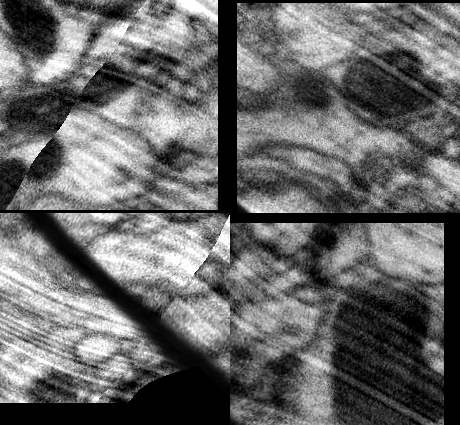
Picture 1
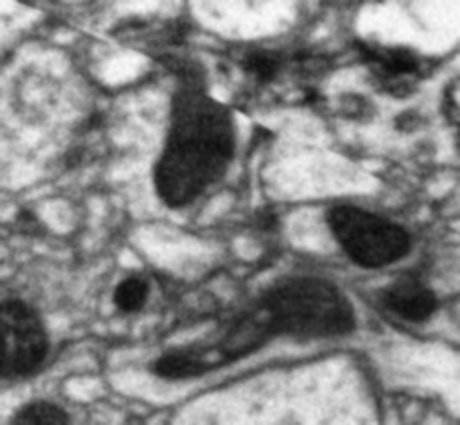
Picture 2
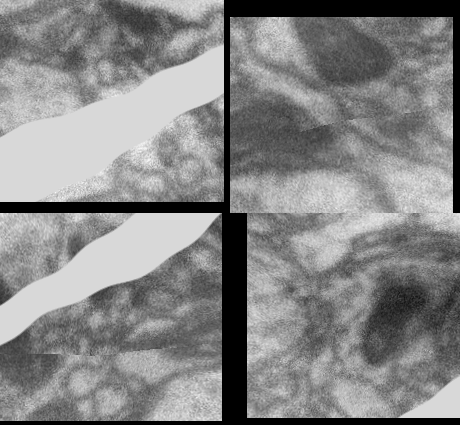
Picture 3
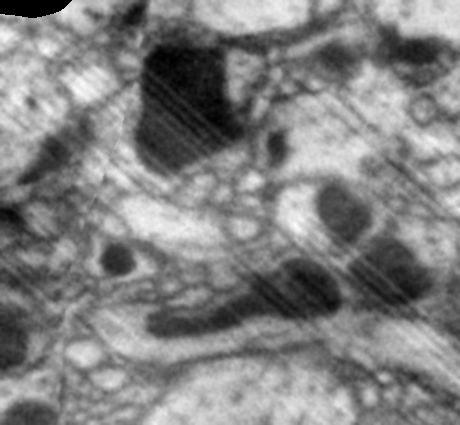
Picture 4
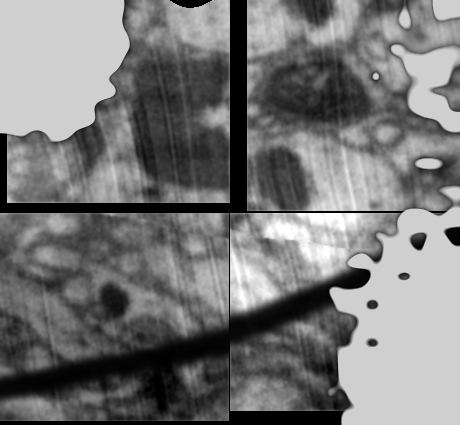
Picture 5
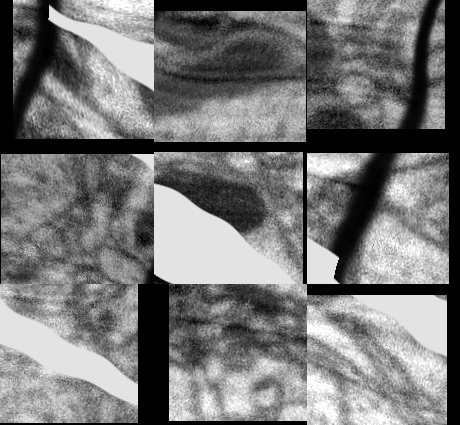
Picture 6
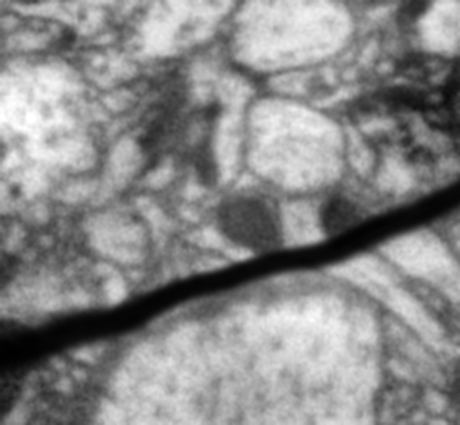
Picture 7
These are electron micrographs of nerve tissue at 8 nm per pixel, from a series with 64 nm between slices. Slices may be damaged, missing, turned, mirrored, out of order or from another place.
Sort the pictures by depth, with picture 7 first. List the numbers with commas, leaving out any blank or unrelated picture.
7, 6, 3, 2, 4, 1, 5

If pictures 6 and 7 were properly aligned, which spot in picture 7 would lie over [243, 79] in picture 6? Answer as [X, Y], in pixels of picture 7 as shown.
[268, 301]

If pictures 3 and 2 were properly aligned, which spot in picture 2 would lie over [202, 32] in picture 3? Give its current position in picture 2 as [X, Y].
[454, 63]

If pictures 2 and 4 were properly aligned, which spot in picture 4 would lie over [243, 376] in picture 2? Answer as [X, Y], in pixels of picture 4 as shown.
[230, 348]

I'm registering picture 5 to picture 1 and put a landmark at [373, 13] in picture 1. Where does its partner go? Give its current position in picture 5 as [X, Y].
[342, 229]

